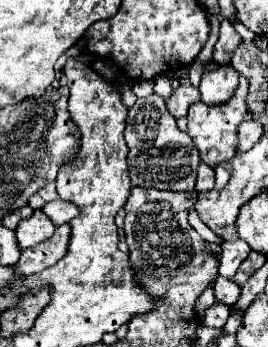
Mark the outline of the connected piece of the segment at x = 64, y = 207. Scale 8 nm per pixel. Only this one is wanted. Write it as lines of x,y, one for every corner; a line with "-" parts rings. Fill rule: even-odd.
55,199
55,201
47,203
41,211
53,221
55,227
59,227
59,225
63,225
63,223
69,223
69,221
77,215
77,207
75,207
73,203
61,201
61,199

